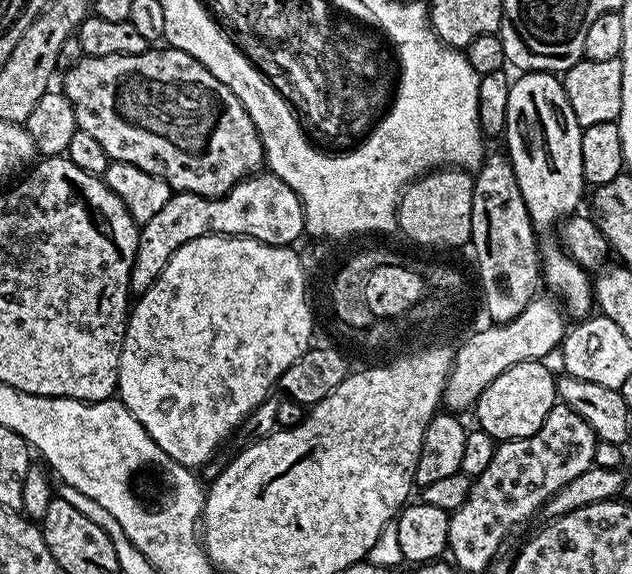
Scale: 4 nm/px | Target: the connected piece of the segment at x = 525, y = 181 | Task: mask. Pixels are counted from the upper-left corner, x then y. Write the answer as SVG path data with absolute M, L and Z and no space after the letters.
M544 71L523 72L516 78L511 82L510 96L507 98L503 134L507 147L506 156L513 167L517 185L532 222L535 228L542 230L571 216L579 208L577 206L582 199L582 193L586 190L582 173L583 128L578 125L574 109L566 97L563 80L557 74Z

